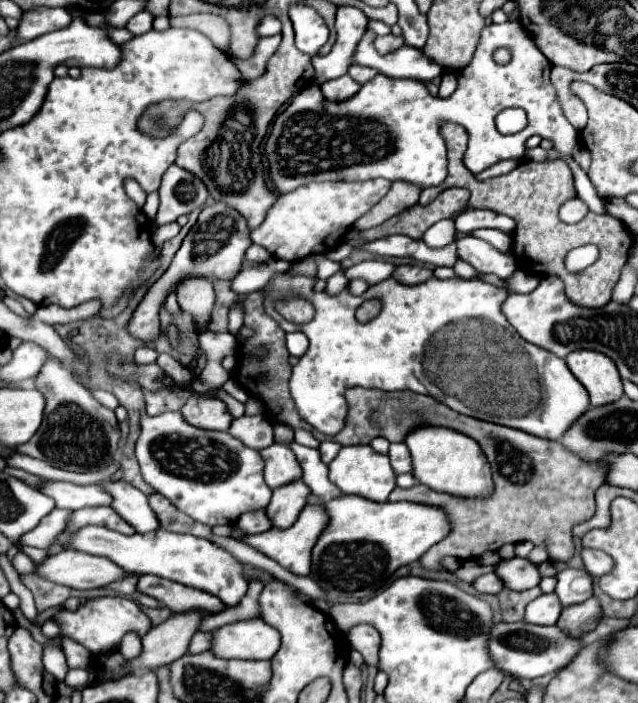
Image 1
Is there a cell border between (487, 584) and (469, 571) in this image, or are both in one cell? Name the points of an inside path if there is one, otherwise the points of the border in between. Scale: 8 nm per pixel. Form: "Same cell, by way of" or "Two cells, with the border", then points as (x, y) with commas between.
Two cells, with the border (472, 583), (473, 580), (476, 580), (479, 576), (482, 576), (483, 574), (494, 573)

